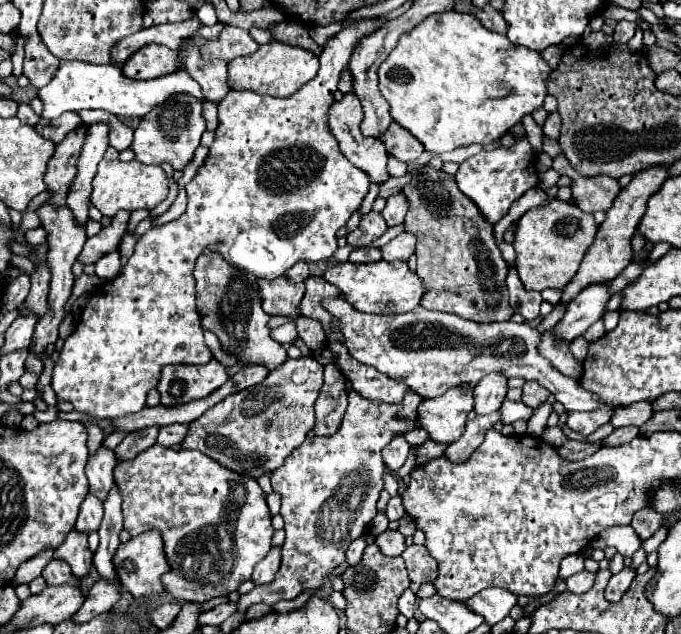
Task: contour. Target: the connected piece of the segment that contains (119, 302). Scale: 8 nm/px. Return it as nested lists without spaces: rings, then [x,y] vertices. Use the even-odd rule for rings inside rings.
[[[371,17],[371,19],[357,19],[353,23],[349,23],[347,27],[343,27],[337,35],[329,37],[323,45],[323,51],[319,55],[319,73],[315,75],[315,79],[311,79],[309,83],[305,83],[297,93],[293,93],[291,97],[269,97],[269,95],[259,95],[255,91],[229,91],[227,97],[223,101],[219,101],[219,127],[215,129],[215,141],[209,147],[209,155],[203,163],[203,167],[199,169],[199,173],[193,177],[191,183],[187,183],[187,211],[175,219],[169,221],[165,225],[159,227],[151,227],[135,245],[135,253],[129,257],[127,265],[123,267],[123,271],[113,279],[113,281],[105,281],[89,299],[89,303],[85,305],[77,329],[65,339],[63,349],[59,351],[59,359],[55,361],[53,367],[53,377],[51,377],[51,387],[57,393],[57,399],[61,401],[69,401],[75,411],[83,411],[91,417],[103,417],[103,419],[119,419],[127,413],[137,413],[145,407],[145,397],[147,393],[157,387],[159,383],[159,373],[165,365],[169,363],[205,363],[209,361],[213,355],[209,351],[209,347],[203,341],[203,327],[201,327],[201,315],[196,305],[196,283],[193,281],[193,265],[195,259],[203,253],[205,247],[217,249],[219,253],[223,253],[225,261],[229,261],[231,265],[237,265],[243,271],[249,271],[255,277],[263,277],[263,279],[275,279],[279,275],[283,275],[287,269],[291,269],[291,265],[295,265],[297,261],[329,261],[331,255],[337,251],[337,231],[347,223],[349,215],[361,205],[361,201],[365,199],[367,191],[369,191],[369,175],[365,171],[361,171],[359,167],[355,167],[339,149],[337,149],[337,141],[333,141],[333,135],[325,129],[325,113],[329,111],[329,105],[333,103],[333,93],[337,91],[337,83],[341,77],[341,71],[349,65],[351,55],[355,51],[355,47],[361,43],[361,39],[365,39],[367,35],[375,33],[377,29],[381,29],[385,25],[385,21],[381,21],[379,17]]]

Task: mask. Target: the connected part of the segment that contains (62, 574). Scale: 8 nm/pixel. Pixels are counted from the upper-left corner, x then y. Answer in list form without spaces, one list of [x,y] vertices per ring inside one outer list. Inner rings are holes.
[[[51,559],[47,563],[47,567],[43,569],[43,577],[47,581],[47,585],[61,585],[73,579],[73,573],[69,569],[69,565],[61,559]]]

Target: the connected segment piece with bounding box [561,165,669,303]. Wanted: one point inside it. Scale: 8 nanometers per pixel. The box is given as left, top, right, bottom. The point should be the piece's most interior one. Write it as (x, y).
(611, 252)

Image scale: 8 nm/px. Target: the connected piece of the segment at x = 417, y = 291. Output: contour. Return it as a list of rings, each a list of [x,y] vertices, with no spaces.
[[[377,261],[377,263],[365,263],[365,265],[355,265],[355,263],[339,263],[333,265],[329,269],[325,269],[323,273],[325,281],[337,285],[345,297],[347,303],[351,303],[357,311],[361,313],[381,313],[381,315],[401,315],[401,313],[409,313],[415,307],[421,305],[421,297],[425,295],[425,283],[417,277],[417,273],[413,273],[405,261]]]

